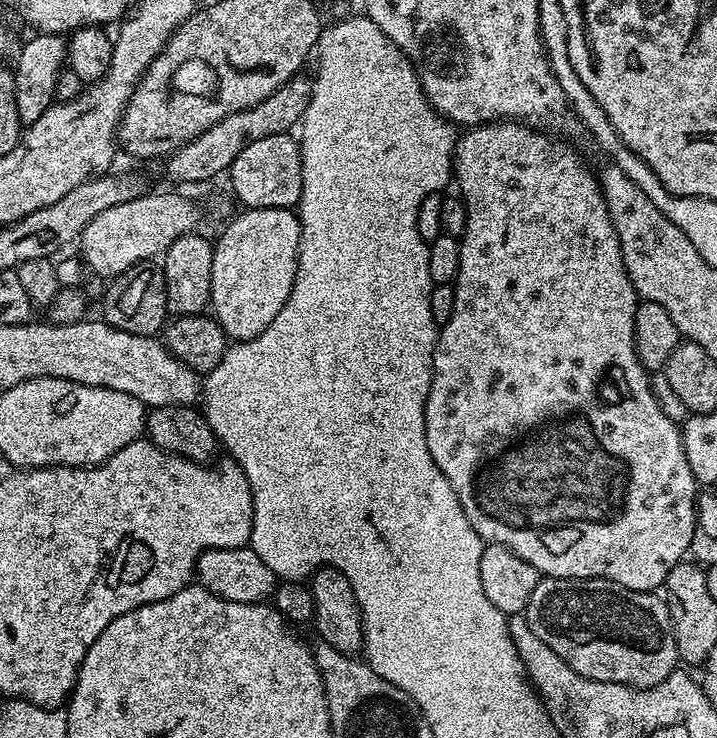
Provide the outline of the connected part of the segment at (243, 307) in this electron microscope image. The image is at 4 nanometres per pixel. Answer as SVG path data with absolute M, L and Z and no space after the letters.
M249 208L233 215L225 224L228 225L225 226L224 233L220 237L215 237L212 250L212 277L210 278L210 294L212 297L210 299L210 312L216 321L220 323L225 334L228 335L229 341L253 340L258 338L258 334L262 334L262 330L266 330L266 326L270 326L270 322L274 322L275 316L278 315L278 310L282 310L282 306L286 306L286 298L290 298L290 290L294 286L294 274L296 273L296 263L300 253L300 217L290 208Z

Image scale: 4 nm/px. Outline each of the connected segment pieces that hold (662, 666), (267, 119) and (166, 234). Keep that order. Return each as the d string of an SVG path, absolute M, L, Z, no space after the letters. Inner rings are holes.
M541 578L526 609L528 629L579 676L653 688L678 668L672 619L667 603L658 597L656 592L630 590L613 580Z
M276 93L268 95L262 102L246 111L236 111L222 122L210 126L198 138L181 144L175 152L167 157L168 176L176 186L186 182L202 182L216 178L219 172L227 173L231 169L234 158L238 156L250 143L260 138L269 137L270 134L291 131L297 125L297 117L284 116L284 108L280 105L281 95Z
M176 190L151 192L134 198L134 202L110 206L110 210L102 210L102 214L85 225L78 237L79 255L93 273L103 278L121 276L128 268L159 257L178 237L197 227L201 209L193 201Z

